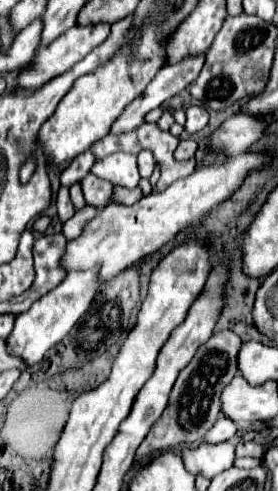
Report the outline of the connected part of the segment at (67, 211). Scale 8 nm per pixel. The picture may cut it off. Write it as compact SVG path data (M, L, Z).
M59 187L59 195L57 195L57 211L59 211L59 219L61 221L65 221L65 219L69 219L73 213L75 213L75 209L73 209L73 203L71 203L71 199L69 199L69 187Z

